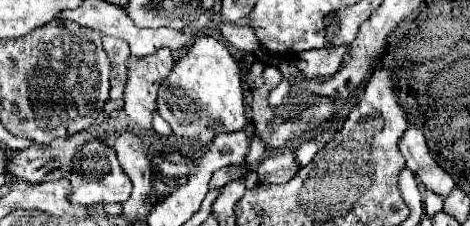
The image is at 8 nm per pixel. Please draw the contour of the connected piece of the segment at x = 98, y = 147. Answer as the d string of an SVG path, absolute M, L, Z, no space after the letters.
M95 139L95 141L85 143L75 153L73 161L75 161L75 165L71 167L71 173L69 173L69 181L73 187L71 203L77 203L77 205L91 205L91 203L99 203L99 201L123 203L131 195L131 181L123 173L121 165L117 161L117 153L105 141Z

